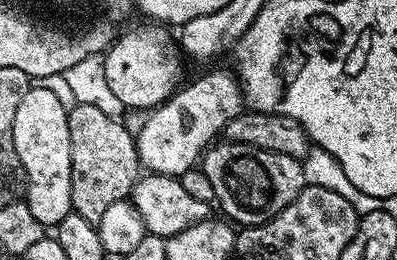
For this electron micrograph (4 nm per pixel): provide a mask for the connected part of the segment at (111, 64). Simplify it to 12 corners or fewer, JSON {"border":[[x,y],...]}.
{"border":[[157,26],[120,33],[103,56],[125,110],[178,91],[178,45]]}

